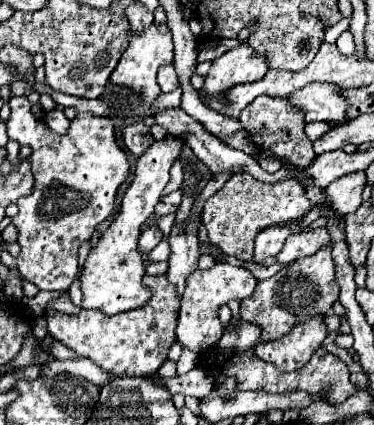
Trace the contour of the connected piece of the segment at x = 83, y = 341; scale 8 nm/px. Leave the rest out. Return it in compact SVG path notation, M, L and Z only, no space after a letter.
M145 274L143 284L151 290L151 298L143 308L127 310L115 316L91 310L81 310L79 314L61 314L57 310L47 310L47 332L67 348L77 352L77 356L93 360L113 376L153 376L157 368L167 360L167 352L177 340L175 328L181 296L165 274Z

